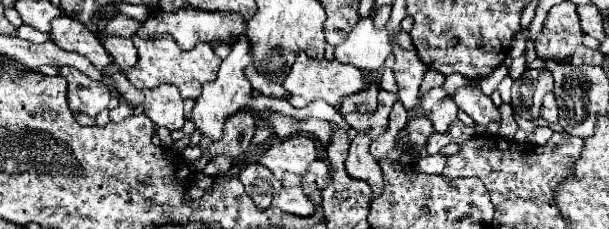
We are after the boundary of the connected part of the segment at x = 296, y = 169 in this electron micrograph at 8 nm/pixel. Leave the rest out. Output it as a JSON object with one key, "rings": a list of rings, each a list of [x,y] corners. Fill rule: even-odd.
{"rings":[[[291,136],[273,144],[259,162],[267,166],[277,178],[281,178],[285,172],[307,174],[307,164],[315,160],[319,160],[317,142],[309,136]]]}

